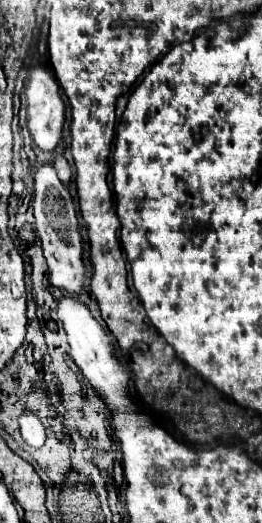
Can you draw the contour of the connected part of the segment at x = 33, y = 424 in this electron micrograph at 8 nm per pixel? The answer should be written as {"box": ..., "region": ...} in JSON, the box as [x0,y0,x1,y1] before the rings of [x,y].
{"box":[19,411,47,447],"region":[[[25,411],[21,417],[19,417],[19,431],[21,431],[21,437],[31,445],[31,447],[41,447],[45,443],[45,437],[47,437],[47,429],[41,421],[41,417],[33,411]]]}

